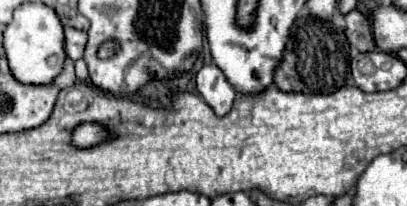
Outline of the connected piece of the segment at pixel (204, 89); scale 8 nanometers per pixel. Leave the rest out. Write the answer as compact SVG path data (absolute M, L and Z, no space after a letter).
M206 65L198 71L196 87L202 99L216 111L216 115L226 115L232 109L236 91L216 65Z

